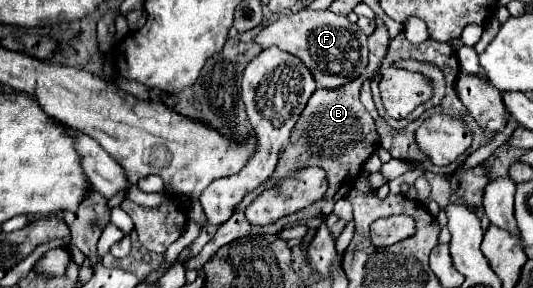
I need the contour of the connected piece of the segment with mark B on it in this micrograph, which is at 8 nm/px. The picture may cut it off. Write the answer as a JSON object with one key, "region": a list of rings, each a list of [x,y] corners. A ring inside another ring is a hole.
{"region":[[[375,16],[375,32],[369,36],[369,64],[365,68],[365,72],[355,80],[355,82],[349,82],[347,86],[341,86],[337,90],[325,90],[325,88],[317,88],[313,92],[313,96],[309,98],[305,110],[301,112],[301,118],[297,120],[293,132],[291,132],[291,138],[289,138],[289,144],[283,148],[281,156],[279,156],[279,164],[275,168],[275,176],[273,178],[281,178],[283,174],[291,174],[293,168],[305,168],[305,166],[319,166],[325,170],[327,174],[327,180],[329,180],[329,186],[327,186],[327,192],[325,196],[295,212],[295,214],[289,214],[281,220],[277,220],[275,224],[267,224],[267,226],[251,226],[247,220],[245,220],[245,208],[267,188],[267,184],[271,184],[273,178],[269,178],[265,184],[261,184],[261,188],[249,192],[245,196],[245,200],[235,208],[233,216],[223,224],[219,226],[219,230],[215,232],[213,240],[205,244],[205,248],[195,256],[191,258],[189,262],[185,262],[185,268],[187,270],[201,270],[211,258],[213,258],[213,252],[217,252],[217,248],[237,240],[239,236],[253,236],[253,234],[277,234],[281,228],[285,228],[287,224],[295,224],[297,220],[305,220],[305,218],[325,218],[331,214],[333,210],[333,204],[339,200],[339,198],[345,198],[345,194],[353,188],[353,182],[355,178],[359,176],[361,168],[363,168],[363,162],[379,148],[379,134],[375,130],[375,120],[373,116],[365,110],[365,106],[361,104],[359,100],[359,92],[361,92],[361,86],[365,84],[365,80],[369,80],[369,76],[375,76],[385,54],[387,54],[387,46],[389,46],[389,32],[387,32],[387,26],[385,22]]]}

